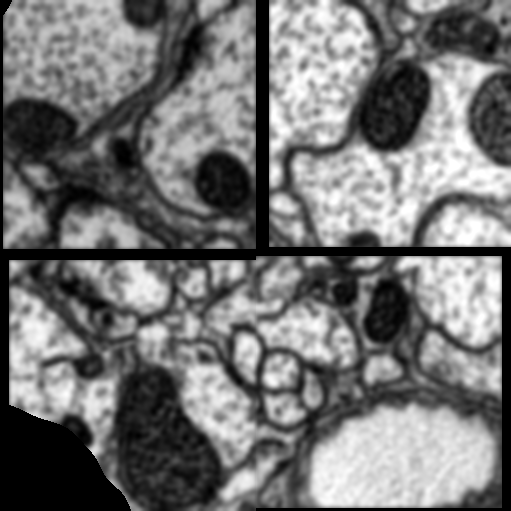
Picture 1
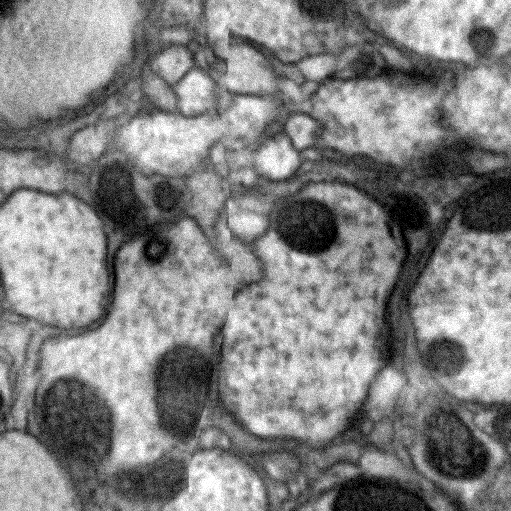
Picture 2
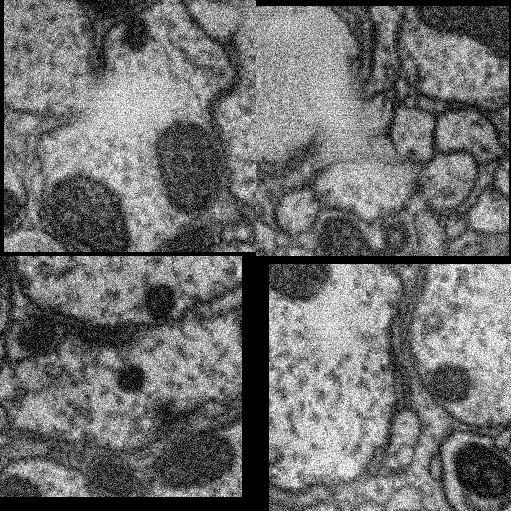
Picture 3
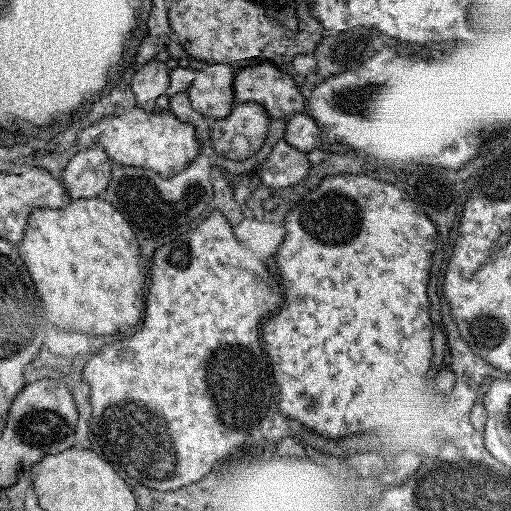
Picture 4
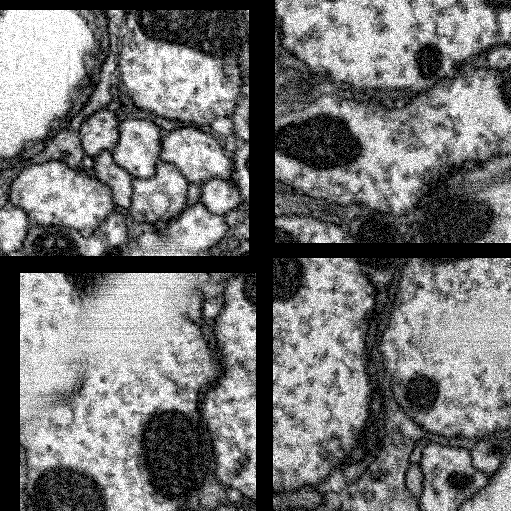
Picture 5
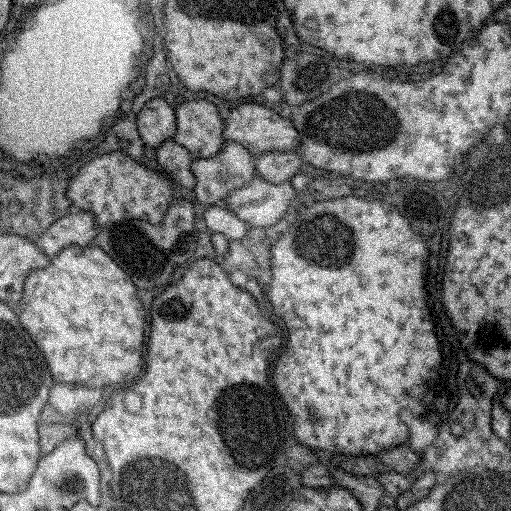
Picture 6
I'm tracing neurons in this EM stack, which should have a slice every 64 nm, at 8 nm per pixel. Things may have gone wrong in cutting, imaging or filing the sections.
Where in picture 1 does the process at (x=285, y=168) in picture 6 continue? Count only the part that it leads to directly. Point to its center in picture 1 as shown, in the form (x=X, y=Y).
(x=192, y=282)

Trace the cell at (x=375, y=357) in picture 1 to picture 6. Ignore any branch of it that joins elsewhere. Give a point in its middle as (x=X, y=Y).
(x=77, y=228)

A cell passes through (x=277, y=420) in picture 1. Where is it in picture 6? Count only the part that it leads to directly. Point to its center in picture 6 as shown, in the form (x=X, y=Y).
(x=157, y=122)

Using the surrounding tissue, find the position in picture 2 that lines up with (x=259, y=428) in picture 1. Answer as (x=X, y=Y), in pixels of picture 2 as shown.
(x=188, y=34)

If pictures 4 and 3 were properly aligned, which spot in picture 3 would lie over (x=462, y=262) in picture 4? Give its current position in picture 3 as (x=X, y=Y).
(x=426, y=316)

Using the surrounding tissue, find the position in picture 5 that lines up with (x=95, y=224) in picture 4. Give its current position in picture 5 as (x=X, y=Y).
(x=38, y=284)

